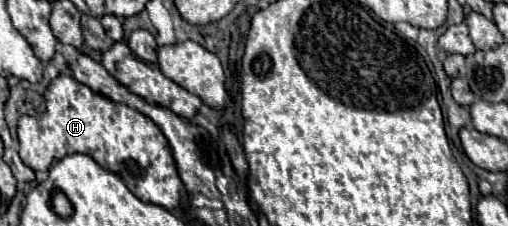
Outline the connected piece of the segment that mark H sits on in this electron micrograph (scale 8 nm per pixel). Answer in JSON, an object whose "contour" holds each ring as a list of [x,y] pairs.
{"contour":[[[68,73],[58,75],[44,97],[46,113],[40,119],[24,115],[17,124],[18,153],[30,169],[46,171],[54,159],[62,159],[70,153],[86,153],[100,167],[120,175],[140,201],[164,209],[174,209],[180,203],[182,181],[176,171],[170,143],[150,117],[94,93]]]}

